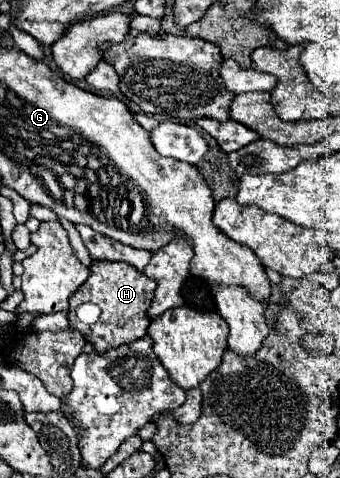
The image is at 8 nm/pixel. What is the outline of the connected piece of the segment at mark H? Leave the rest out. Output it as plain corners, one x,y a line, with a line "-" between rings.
93,260
91,276
69,298
69,322
95,346
97,352
107,352
109,348
139,340
147,334
147,326
151,322
147,310
153,300
155,284
157,282
153,278
125,262

